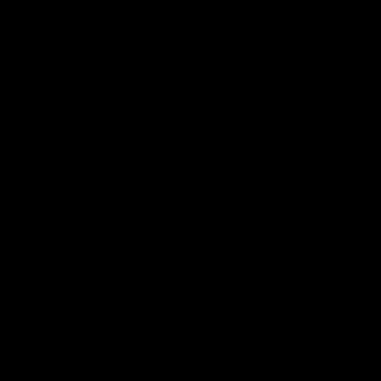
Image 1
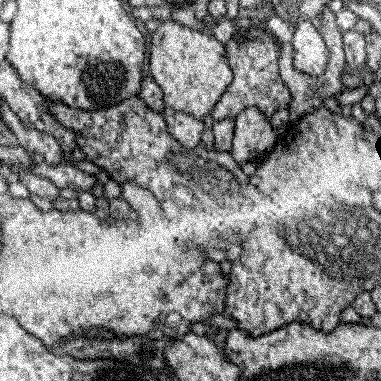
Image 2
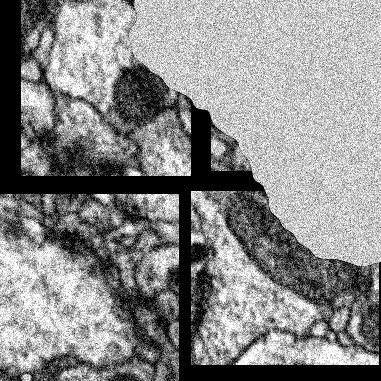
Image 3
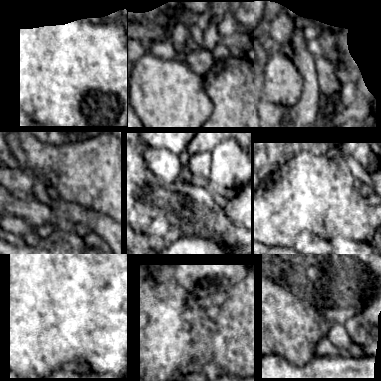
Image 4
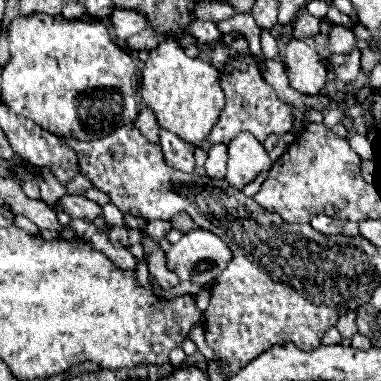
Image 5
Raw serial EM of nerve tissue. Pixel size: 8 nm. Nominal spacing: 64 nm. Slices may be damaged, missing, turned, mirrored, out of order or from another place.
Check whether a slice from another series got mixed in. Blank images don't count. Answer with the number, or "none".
none

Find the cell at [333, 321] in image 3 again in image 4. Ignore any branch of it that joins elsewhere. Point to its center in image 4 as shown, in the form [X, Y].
[339, 338]

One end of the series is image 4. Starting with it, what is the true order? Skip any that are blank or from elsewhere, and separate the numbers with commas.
4, 2, 5, 3

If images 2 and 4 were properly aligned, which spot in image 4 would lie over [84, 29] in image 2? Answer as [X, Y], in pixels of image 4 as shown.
[82, 61]

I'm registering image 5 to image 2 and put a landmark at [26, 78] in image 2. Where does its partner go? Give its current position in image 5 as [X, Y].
[20, 106]

